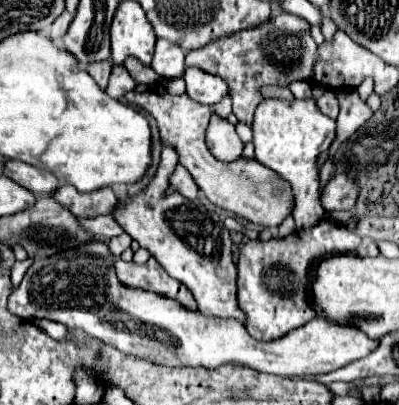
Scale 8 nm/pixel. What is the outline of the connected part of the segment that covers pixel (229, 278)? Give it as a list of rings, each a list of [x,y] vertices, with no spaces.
[[[166,146],[162,150],[160,166],[152,176],[152,180],[148,182],[148,186],[134,196],[126,196],[124,200],[118,200],[118,208],[114,208],[112,216],[118,224],[122,224],[124,232],[128,232],[134,240],[138,240],[140,246],[150,250],[150,254],[164,266],[164,270],[172,278],[180,280],[194,294],[200,312],[210,316],[222,316],[222,318],[238,318],[240,322],[244,322],[244,314],[240,312],[236,302],[236,266],[232,262],[230,232],[224,228],[216,212],[206,210],[206,206],[200,202],[194,202],[194,200],[190,202],[178,190],[170,192],[170,176],[176,170],[176,164],[178,164],[178,154]]]

